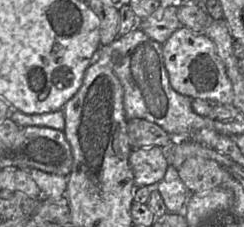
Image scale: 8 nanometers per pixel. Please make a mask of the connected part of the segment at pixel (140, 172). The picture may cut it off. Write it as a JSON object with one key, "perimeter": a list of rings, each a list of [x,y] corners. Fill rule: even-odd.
{"perimeter":[[[157,146],[132,149],[129,164],[137,187],[157,185],[168,167],[164,149]]]}

